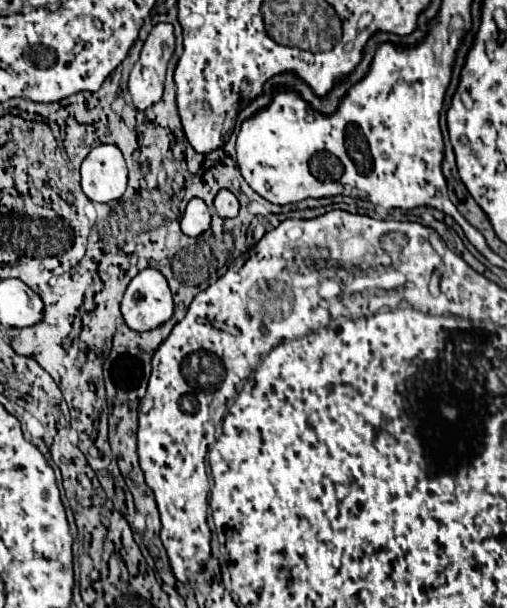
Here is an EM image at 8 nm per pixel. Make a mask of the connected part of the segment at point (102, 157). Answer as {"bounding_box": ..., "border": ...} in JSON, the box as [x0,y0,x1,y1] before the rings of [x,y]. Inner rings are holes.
{"bounding_box":[81,145,127,203],"border":[[[97,145],[81,163],[83,193],[97,203],[115,201],[127,189],[127,167],[117,145]]]}

